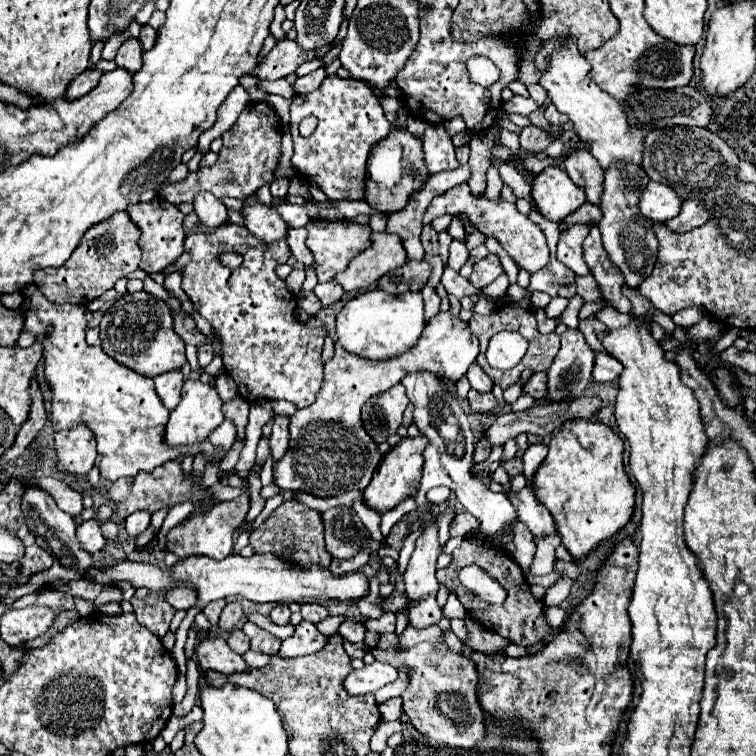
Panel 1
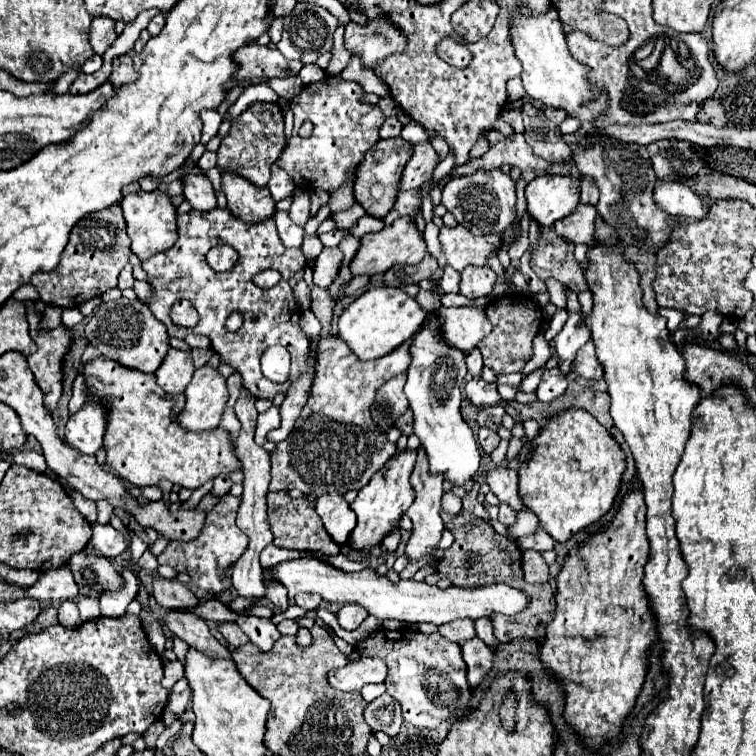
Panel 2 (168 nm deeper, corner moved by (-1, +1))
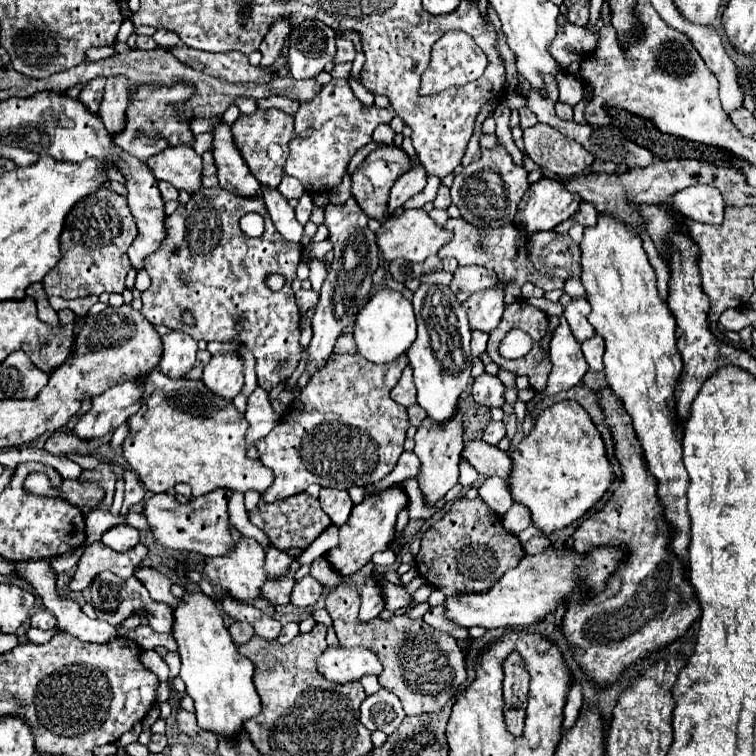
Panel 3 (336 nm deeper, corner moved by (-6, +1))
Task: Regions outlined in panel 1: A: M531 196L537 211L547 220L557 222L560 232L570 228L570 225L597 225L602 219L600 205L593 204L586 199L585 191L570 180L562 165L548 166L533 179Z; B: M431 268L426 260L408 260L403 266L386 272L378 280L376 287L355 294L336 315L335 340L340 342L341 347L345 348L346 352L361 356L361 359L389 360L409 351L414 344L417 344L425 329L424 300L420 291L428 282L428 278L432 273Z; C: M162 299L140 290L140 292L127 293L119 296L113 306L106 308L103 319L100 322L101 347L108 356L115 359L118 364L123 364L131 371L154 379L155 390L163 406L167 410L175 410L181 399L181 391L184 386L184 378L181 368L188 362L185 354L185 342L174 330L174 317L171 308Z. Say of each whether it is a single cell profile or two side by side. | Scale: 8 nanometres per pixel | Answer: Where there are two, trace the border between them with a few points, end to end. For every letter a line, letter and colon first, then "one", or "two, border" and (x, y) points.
A: two, border (588, 201), (585, 201), (558, 223)
B: two, border (376, 287), (391, 294), (419, 292)
C: two, border (180, 369), (172, 369), (160, 373), (153, 378)

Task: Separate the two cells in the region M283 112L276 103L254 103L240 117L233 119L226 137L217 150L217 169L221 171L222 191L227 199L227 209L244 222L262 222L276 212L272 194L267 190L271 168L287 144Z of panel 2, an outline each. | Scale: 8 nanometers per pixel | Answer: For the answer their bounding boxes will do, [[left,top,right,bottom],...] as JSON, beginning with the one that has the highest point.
[[217,103,287,187],[221,170,276,222]]

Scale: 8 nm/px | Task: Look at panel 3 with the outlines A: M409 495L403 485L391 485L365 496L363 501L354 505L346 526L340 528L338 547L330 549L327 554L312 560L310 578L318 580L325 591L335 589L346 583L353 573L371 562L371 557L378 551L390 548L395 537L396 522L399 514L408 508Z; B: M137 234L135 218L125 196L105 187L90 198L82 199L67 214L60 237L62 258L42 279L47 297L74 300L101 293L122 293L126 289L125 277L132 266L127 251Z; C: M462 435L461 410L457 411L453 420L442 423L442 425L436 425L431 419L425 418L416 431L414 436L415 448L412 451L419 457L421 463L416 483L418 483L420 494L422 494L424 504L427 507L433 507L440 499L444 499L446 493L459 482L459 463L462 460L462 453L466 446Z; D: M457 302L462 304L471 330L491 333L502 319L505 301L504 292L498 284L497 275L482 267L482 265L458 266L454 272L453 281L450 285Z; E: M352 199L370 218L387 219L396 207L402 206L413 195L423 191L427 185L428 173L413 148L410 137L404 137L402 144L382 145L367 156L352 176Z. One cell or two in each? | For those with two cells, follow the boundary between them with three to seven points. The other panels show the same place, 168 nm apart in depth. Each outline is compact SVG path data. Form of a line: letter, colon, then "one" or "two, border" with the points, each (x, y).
A: two, border (324, 555), (334, 567), (346, 579)
B: one
C: one
D: two, border (497, 284), (495, 283), (489, 288), (475, 292), (462, 304)
E: two, border (398, 145), (406, 152), (409, 166), (390, 187), (387, 202), (387, 211), (390, 215)

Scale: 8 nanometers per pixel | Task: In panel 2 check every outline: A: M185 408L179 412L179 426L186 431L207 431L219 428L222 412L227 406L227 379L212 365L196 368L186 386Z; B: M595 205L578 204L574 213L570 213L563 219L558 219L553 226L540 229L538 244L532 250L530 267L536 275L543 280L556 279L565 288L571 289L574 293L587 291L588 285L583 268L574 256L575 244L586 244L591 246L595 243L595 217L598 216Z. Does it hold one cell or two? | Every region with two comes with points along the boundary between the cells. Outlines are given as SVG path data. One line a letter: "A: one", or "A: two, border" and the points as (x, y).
A: one
B: two, border (553, 226), (563, 238), (575, 243)

